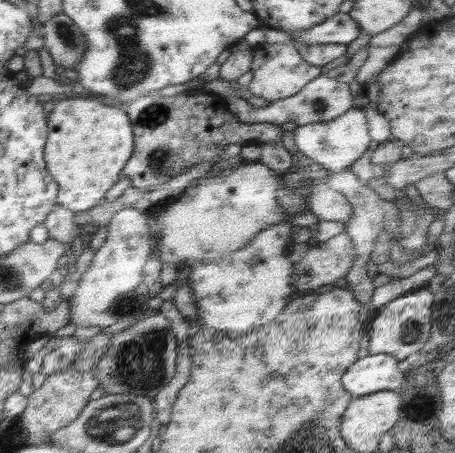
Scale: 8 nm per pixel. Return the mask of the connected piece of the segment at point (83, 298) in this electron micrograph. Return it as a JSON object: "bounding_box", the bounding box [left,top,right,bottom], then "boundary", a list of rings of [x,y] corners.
{"bounding_box":[68,205,152,326],"boundary":[[[132,205],[117,212],[107,225],[107,238],[95,251],[90,268],[84,272],[79,286],[68,298],[70,305],[70,323],[80,326],[110,326],[124,316],[118,314],[119,303],[124,299],[134,300],[134,290],[144,281],[144,264],[152,252],[152,238],[150,238],[150,226],[148,226],[148,213],[132,207]]]}

